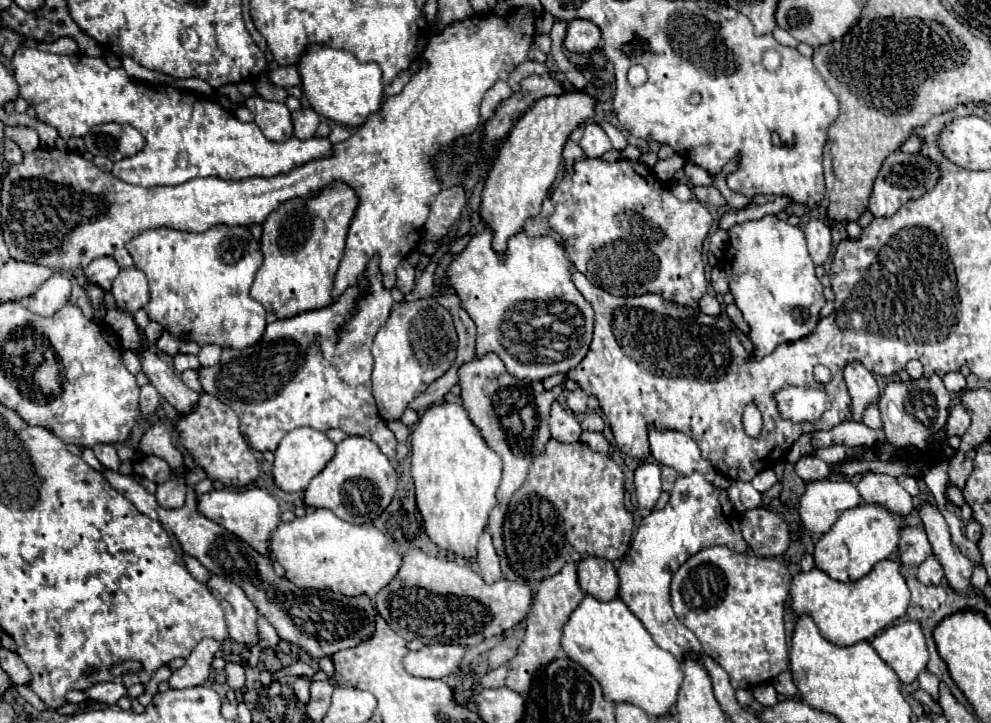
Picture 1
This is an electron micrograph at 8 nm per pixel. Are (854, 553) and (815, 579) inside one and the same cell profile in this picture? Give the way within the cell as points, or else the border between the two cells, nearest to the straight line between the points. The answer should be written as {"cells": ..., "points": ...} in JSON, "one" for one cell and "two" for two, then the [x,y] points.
{"cells":"two","points":[[816,567],[822,570],[822,572],[826,572],[826,574],[828,574],[830,578],[838,580],[838,582],[846,583]]}

